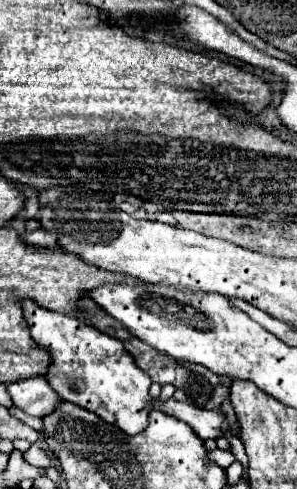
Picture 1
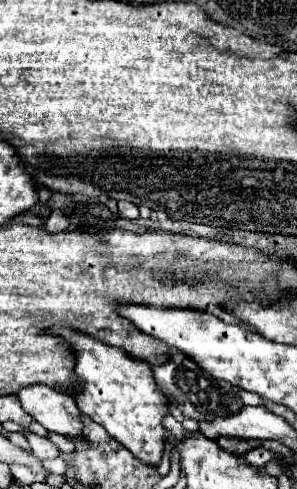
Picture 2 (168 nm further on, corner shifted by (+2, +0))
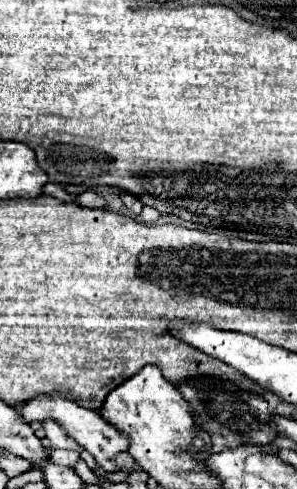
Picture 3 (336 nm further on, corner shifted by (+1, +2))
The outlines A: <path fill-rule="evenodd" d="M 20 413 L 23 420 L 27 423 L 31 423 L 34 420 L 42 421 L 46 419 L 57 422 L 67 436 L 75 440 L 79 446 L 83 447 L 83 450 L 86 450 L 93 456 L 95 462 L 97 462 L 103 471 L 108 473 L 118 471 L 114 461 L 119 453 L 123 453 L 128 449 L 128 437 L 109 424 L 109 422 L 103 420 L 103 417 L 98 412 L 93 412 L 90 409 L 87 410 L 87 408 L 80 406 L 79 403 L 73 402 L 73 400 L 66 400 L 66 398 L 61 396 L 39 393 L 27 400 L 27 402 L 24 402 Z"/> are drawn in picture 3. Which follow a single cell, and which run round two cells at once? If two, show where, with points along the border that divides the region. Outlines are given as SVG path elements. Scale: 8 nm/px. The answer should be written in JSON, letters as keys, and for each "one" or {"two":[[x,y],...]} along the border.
{"A":"one"}

